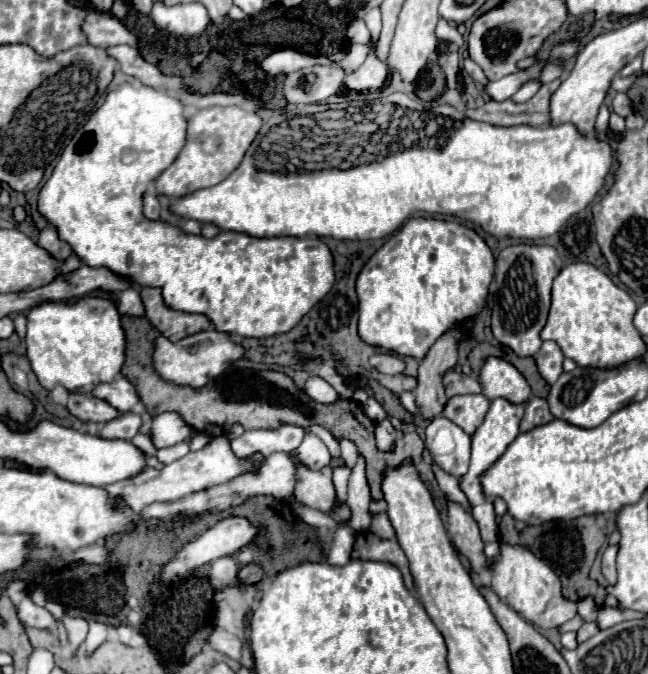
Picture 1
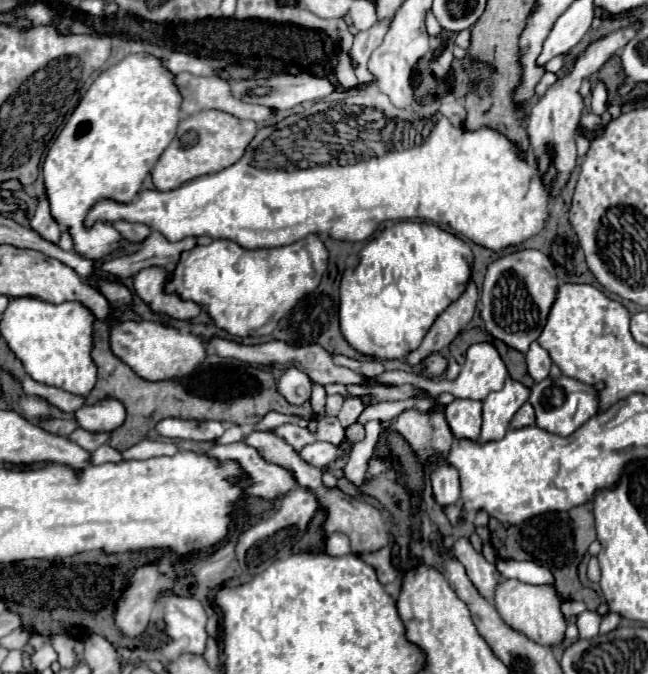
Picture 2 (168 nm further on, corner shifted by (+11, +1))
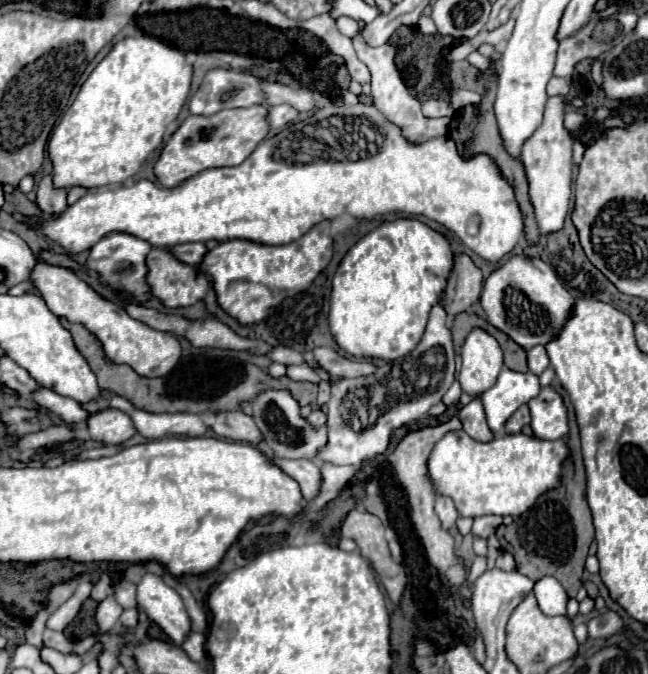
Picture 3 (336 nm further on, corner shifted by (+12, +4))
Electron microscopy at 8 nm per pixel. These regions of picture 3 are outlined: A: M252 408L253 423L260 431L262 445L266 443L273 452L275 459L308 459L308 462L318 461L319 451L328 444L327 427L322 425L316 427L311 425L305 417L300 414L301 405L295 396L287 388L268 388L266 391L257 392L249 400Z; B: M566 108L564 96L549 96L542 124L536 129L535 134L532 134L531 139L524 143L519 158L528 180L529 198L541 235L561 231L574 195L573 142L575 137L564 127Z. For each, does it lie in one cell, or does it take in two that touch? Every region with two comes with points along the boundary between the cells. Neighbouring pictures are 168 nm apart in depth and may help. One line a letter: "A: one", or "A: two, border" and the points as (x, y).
A: one
B: one

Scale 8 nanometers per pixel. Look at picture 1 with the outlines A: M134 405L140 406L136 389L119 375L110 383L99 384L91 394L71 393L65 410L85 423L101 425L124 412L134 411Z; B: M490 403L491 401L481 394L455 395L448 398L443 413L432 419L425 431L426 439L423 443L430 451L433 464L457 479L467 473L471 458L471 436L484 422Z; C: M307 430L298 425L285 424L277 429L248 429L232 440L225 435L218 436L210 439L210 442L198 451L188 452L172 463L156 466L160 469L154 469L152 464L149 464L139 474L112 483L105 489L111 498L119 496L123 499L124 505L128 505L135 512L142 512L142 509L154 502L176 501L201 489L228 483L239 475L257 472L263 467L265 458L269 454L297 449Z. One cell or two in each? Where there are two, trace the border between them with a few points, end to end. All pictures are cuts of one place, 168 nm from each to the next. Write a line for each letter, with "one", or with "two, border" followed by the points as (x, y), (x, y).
A: two, border (90, 394), (103, 399), (121, 413)
B: two, border (440, 414), (449, 418), (470, 436)
C: two, border (230, 440), (229, 447), (237, 456), (242, 457), (259, 451), (265, 457)

